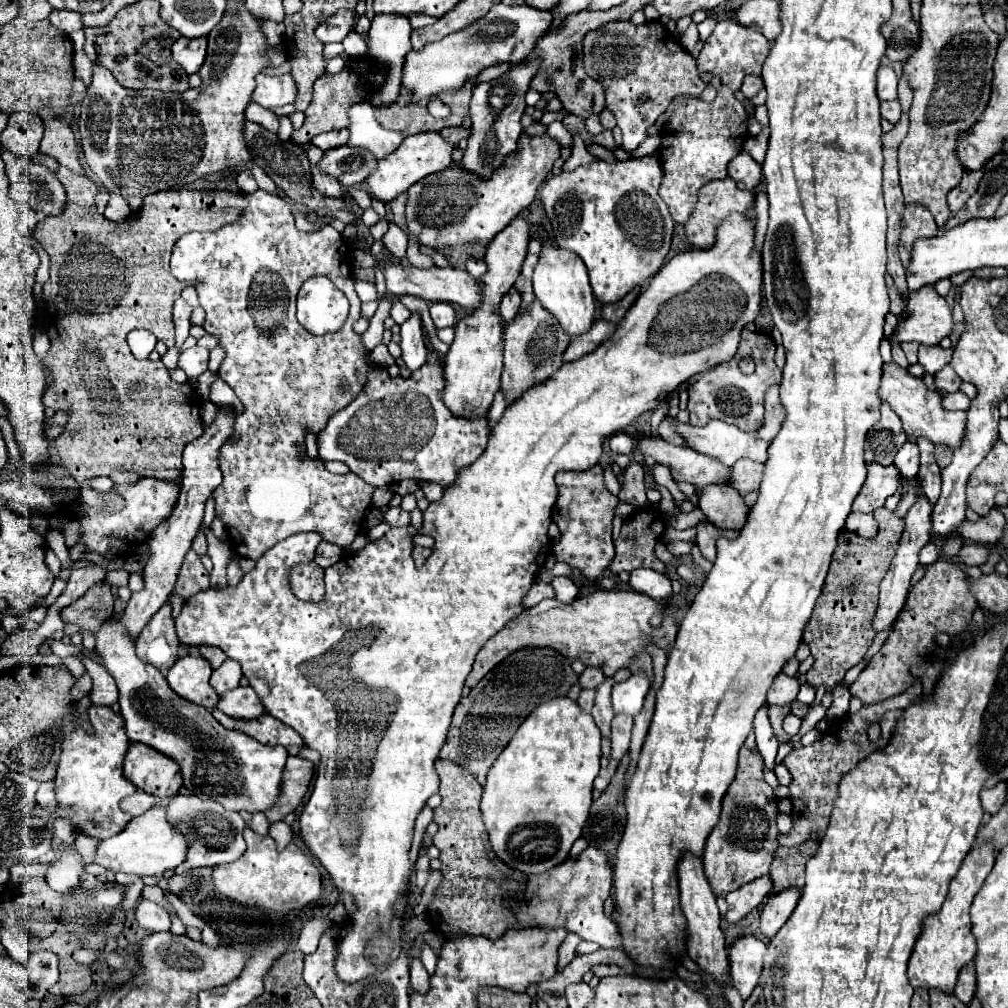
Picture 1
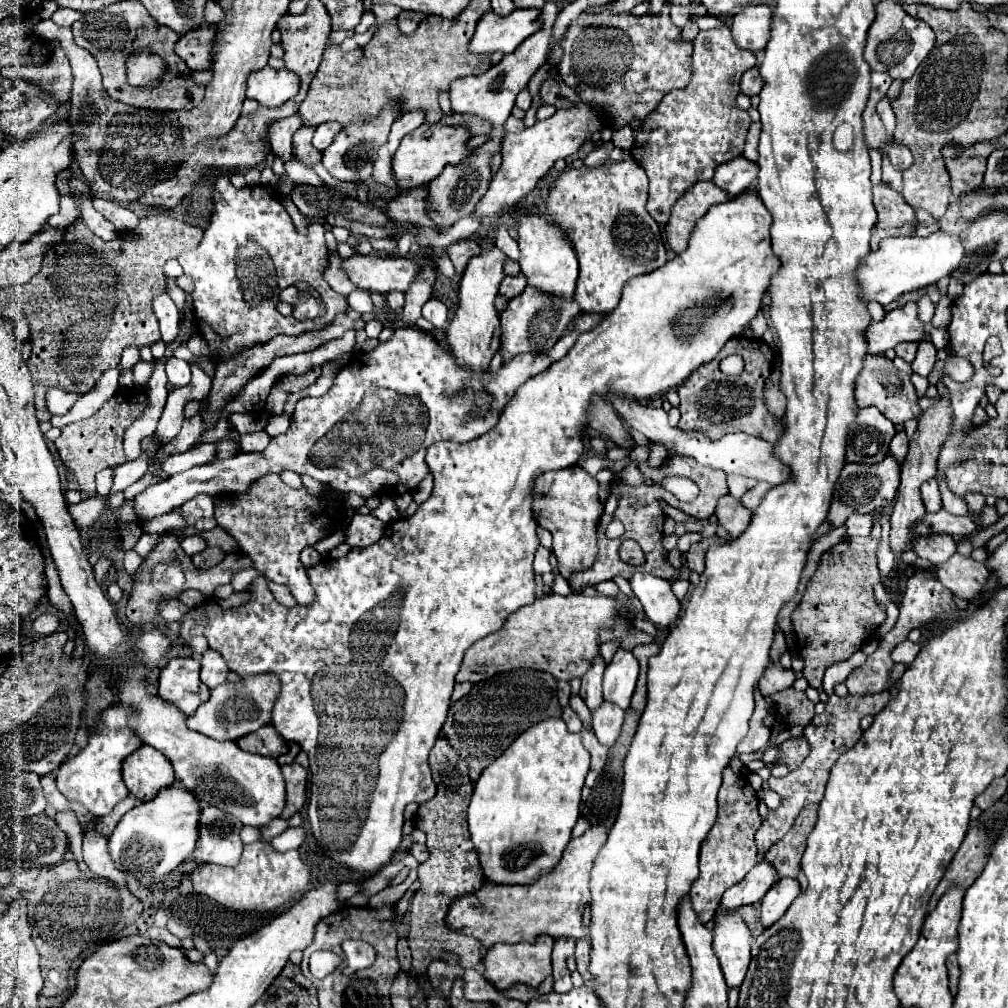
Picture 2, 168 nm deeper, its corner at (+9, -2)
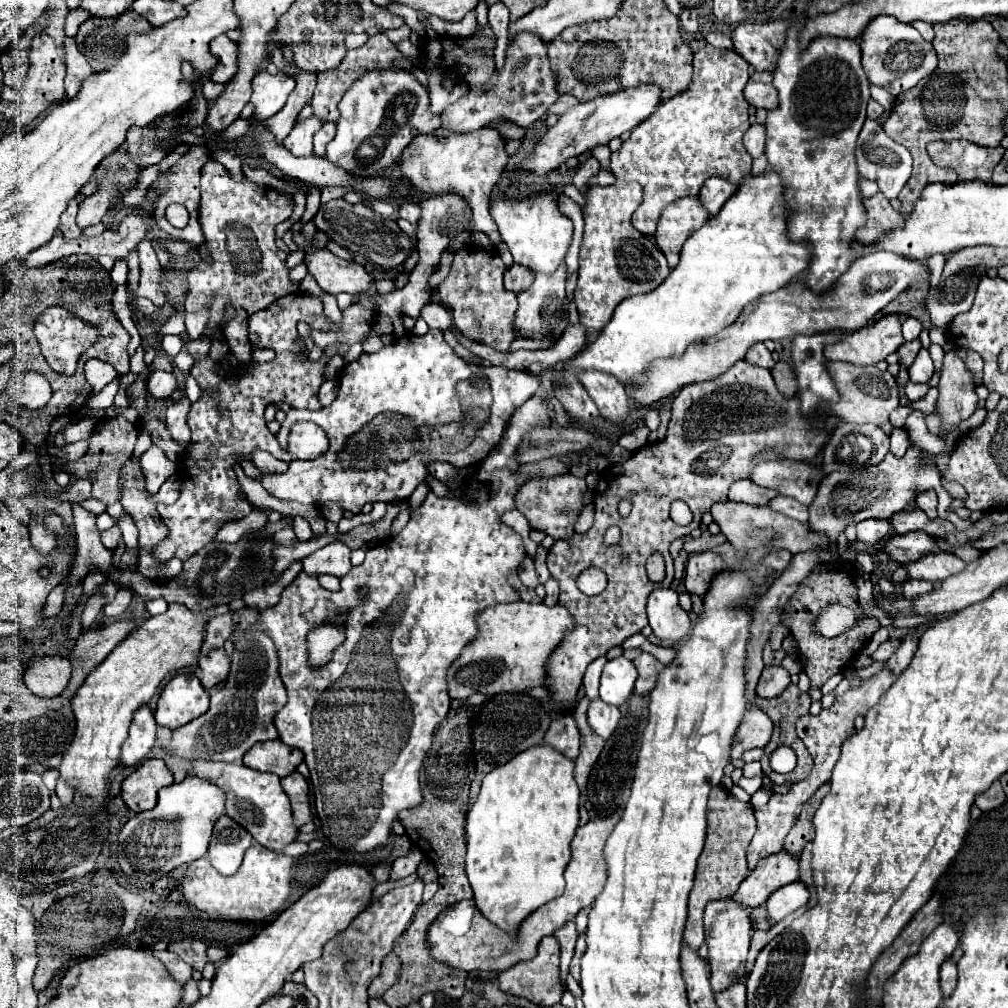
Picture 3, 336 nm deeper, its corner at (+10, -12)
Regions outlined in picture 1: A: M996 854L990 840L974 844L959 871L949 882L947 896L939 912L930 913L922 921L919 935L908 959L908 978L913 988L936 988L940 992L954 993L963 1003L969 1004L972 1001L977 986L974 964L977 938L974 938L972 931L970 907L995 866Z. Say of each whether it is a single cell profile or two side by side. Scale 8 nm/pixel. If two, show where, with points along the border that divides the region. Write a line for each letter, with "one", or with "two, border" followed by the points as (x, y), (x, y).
A: two, border (973, 961), (970, 960), (958, 971), (953, 988), (954, 992)

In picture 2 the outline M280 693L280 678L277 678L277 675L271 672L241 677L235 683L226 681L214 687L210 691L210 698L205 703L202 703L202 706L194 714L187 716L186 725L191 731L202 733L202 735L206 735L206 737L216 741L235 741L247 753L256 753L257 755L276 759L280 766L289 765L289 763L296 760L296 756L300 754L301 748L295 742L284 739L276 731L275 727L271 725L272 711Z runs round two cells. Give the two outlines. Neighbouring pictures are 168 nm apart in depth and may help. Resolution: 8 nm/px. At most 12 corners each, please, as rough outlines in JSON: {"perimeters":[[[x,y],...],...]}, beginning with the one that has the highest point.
{"perimeters":[[[226,681],[187,716],[191,731],[235,741],[271,724],[281,681]],[[271,724],[241,738],[247,753],[294,762],[300,745]]]}

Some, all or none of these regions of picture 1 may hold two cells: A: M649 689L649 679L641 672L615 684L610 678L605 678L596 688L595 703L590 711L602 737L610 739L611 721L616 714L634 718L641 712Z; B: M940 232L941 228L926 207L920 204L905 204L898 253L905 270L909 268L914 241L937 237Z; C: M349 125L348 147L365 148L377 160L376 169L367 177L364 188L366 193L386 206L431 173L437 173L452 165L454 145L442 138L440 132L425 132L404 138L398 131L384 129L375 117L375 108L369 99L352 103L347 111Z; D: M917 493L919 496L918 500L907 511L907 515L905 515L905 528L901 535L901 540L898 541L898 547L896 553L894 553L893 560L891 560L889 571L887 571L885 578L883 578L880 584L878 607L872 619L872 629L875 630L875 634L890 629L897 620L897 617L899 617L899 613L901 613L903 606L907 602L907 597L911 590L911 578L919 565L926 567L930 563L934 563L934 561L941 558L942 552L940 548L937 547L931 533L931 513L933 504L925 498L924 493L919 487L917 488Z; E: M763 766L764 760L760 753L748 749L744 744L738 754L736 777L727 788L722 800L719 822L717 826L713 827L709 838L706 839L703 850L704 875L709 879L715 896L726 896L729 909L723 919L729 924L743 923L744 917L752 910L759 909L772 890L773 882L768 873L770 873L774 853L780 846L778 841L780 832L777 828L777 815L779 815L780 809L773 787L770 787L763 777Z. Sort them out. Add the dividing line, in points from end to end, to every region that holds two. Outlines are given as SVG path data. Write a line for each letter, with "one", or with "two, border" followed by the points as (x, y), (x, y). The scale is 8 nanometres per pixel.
A: two, border (614, 684), (610, 690), (610, 702), (612, 709), (616, 713)
B: one
C: two, border (404, 138), (394, 150), (377, 160)
D: two, border (933, 539), (918, 553), (920, 564)
E: two, border (767, 874), (762, 874), (725, 895)

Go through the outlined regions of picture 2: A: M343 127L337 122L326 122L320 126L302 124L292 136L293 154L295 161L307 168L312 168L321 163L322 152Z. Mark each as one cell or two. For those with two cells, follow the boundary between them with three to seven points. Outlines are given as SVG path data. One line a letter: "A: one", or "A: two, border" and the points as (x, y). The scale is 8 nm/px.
A: two, border (317, 126), (313, 132), (311, 144), (320, 152)

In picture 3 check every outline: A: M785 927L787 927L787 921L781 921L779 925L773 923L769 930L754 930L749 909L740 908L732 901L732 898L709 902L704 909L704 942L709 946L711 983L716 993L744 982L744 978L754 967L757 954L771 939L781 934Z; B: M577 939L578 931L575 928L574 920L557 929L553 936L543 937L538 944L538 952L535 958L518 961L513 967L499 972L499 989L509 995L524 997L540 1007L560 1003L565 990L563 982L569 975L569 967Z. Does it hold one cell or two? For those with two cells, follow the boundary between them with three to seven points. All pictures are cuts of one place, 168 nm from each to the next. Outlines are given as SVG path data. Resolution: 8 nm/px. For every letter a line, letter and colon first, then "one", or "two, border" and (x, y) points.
A: two, border (753, 929), (745, 959), (745, 972), (747, 974)
B: two, border (554, 935), (559, 948), (558, 966), (559, 977), (562, 983)

